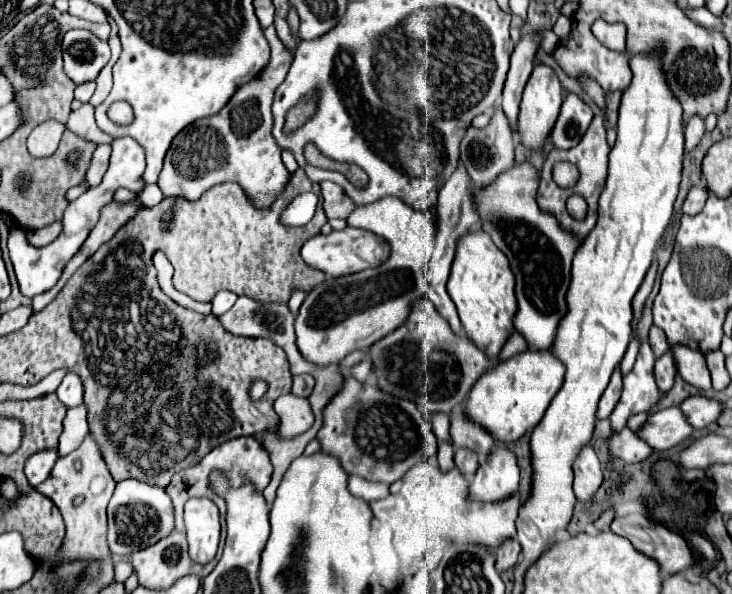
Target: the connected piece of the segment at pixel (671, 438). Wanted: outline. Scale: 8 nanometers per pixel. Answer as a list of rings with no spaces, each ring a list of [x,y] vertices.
[[[670,407],[656,411],[648,417],[648,423],[638,429],[638,435],[654,449],[664,451],[670,449],[688,437],[692,437],[694,427],[686,421],[686,415],[680,407]]]

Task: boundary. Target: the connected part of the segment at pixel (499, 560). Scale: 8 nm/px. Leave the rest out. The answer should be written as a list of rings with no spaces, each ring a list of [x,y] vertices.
[[[508,539],[500,545],[498,553],[496,553],[496,569],[498,573],[504,573],[508,569],[512,569],[518,563],[520,557],[520,543],[516,539]]]

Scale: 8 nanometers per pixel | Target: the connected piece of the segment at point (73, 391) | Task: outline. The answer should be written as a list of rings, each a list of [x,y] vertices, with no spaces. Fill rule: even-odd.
[[[68,373],[60,387],[56,389],[56,395],[58,399],[66,405],[66,407],[78,407],[82,405],[82,395],[84,395],[84,389],[82,389],[82,379],[76,375],[76,373]]]

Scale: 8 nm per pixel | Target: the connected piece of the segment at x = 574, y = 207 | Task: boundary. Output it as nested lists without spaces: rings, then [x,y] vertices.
[[[573,195],[566,201],[569,214],[577,220],[582,220],[588,211],[586,201],[579,195]]]

